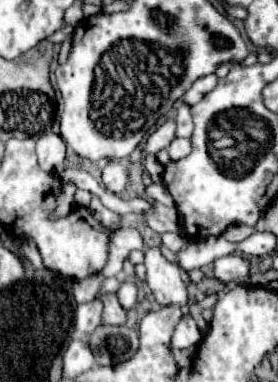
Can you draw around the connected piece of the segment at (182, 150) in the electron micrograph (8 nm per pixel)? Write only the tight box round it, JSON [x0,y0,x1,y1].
[167,137,191,161]

